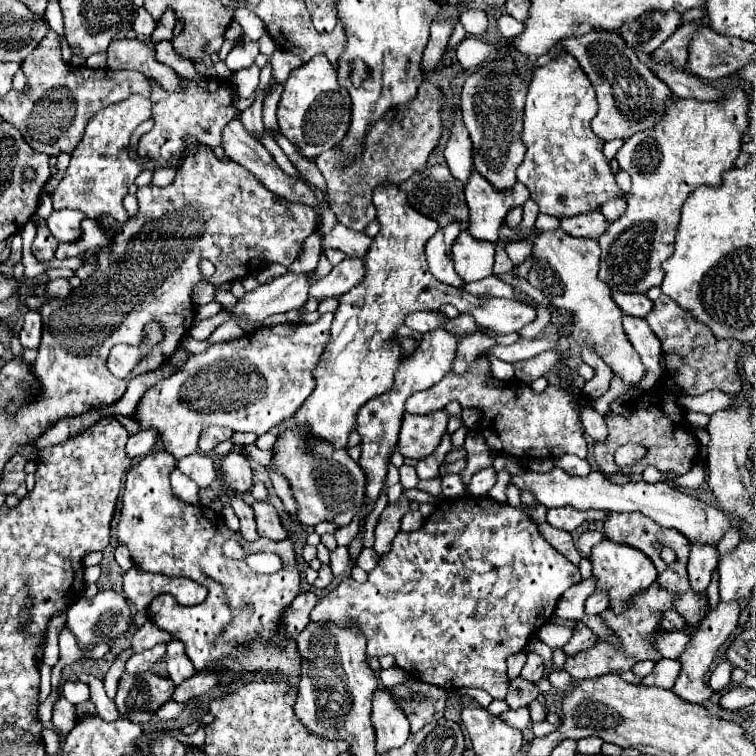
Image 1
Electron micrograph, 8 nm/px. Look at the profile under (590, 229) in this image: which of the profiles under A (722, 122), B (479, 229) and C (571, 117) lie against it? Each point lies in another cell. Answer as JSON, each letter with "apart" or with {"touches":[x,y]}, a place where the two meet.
{"A":{"touches":[604,231]},"B":"apart","C":{"touches":[580,214]}}

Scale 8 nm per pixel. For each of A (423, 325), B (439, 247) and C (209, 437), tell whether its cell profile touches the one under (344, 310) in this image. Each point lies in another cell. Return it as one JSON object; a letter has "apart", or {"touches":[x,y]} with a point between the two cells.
{"A":{"touches":[414,311]},"B":{"touches":[429,266]},"C":"apart"}

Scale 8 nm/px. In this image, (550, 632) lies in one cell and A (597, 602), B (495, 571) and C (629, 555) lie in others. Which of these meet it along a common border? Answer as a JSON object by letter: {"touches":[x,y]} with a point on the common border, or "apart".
{"A":"apart","B":{"touches":[540,629]},"C":"apart"}

